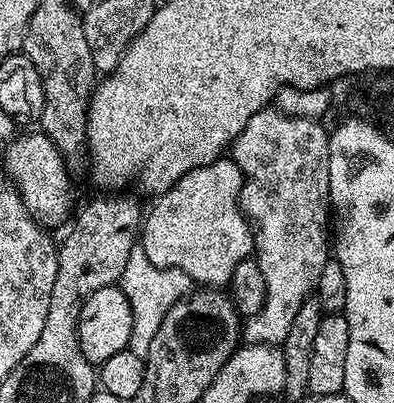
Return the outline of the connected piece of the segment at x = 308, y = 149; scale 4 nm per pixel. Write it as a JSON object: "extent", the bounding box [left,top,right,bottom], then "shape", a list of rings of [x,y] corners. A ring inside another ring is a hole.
{"extent":[229,108,331,347],"shape":[[[268,108],[257,112],[249,124],[237,136],[229,154],[243,173],[243,188],[239,193],[239,206],[247,215],[251,229],[255,231],[255,261],[261,264],[265,275],[265,304],[257,316],[246,319],[241,326],[241,338],[248,346],[265,344],[282,347],[293,319],[301,304],[312,297],[322,269],[329,259],[329,219],[331,193],[329,192],[329,130],[322,121],[298,118]]]}

